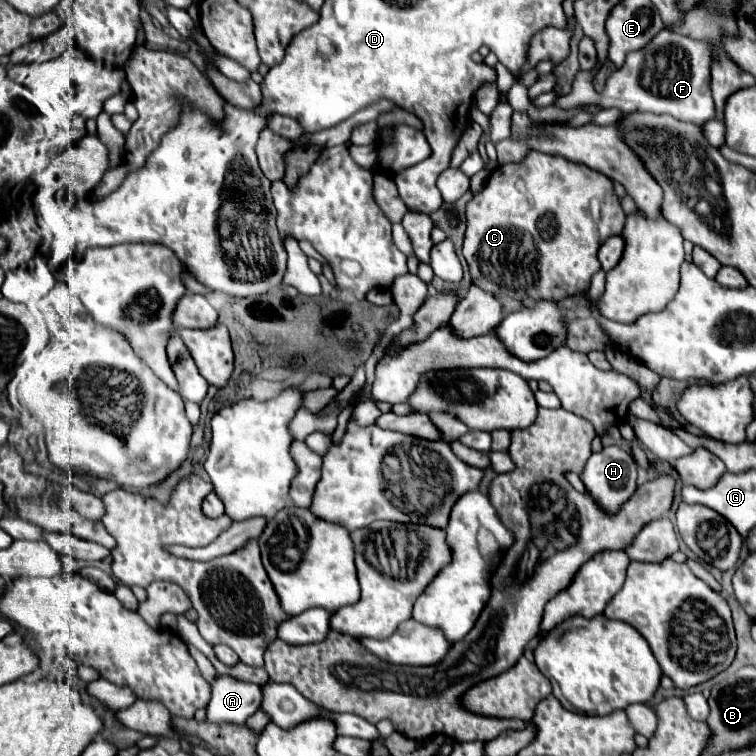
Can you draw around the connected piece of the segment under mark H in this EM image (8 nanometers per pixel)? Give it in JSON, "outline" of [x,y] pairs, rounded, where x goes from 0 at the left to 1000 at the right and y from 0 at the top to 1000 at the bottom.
{"outline":[[[799,590],[791,601],[783,601],[772,616],[772,622],[767,624],[767,635],[775,643],[775,651],[780,653],[780,659],[796,669],[796,675],[802,675],[804,680],[817,680],[820,672],[825,669],[825,664],[831,664],[831,659],[841,651],[841,611],[839,606],[817,593],[817,590]]]}

